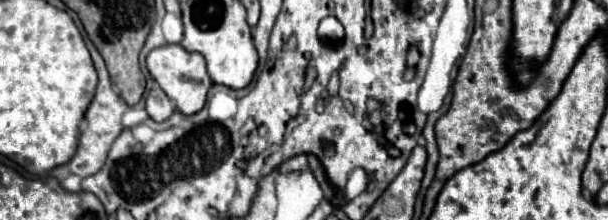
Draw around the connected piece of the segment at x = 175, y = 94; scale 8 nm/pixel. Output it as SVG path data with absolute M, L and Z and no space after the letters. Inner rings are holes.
M164 45L148 53L146 67L150 75L158 81L158 85L164 89L164 93L174 101L180 113L194 115L204 107L206 93L212 87L212 81L206 73L206 61L200 53L190 53L182 45Z

